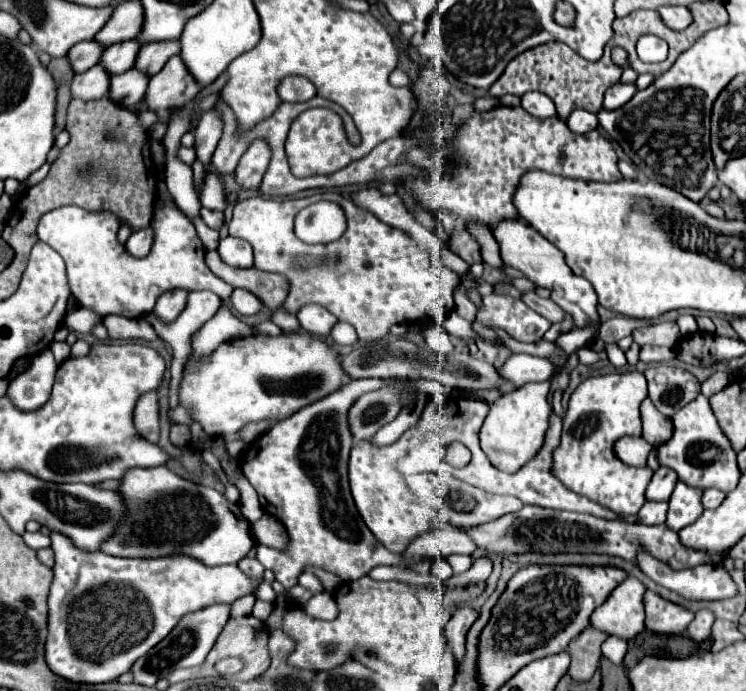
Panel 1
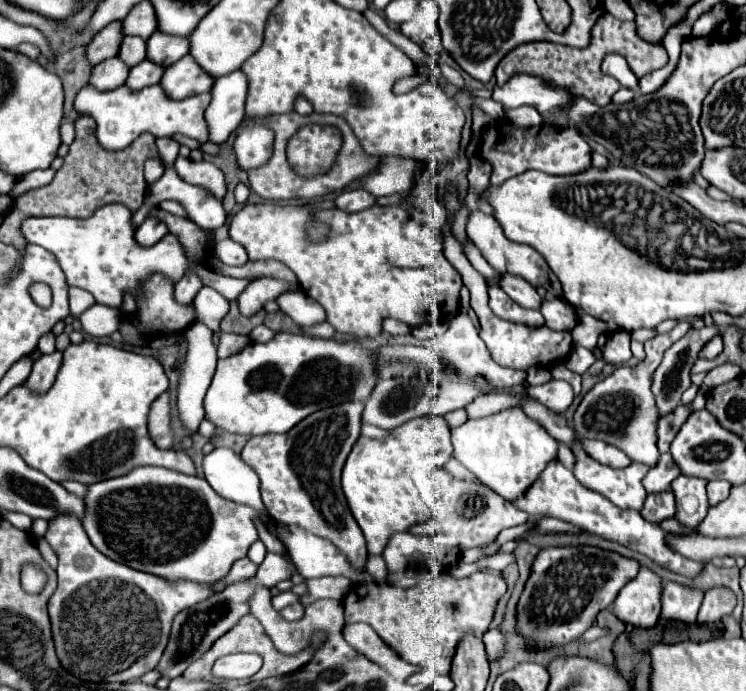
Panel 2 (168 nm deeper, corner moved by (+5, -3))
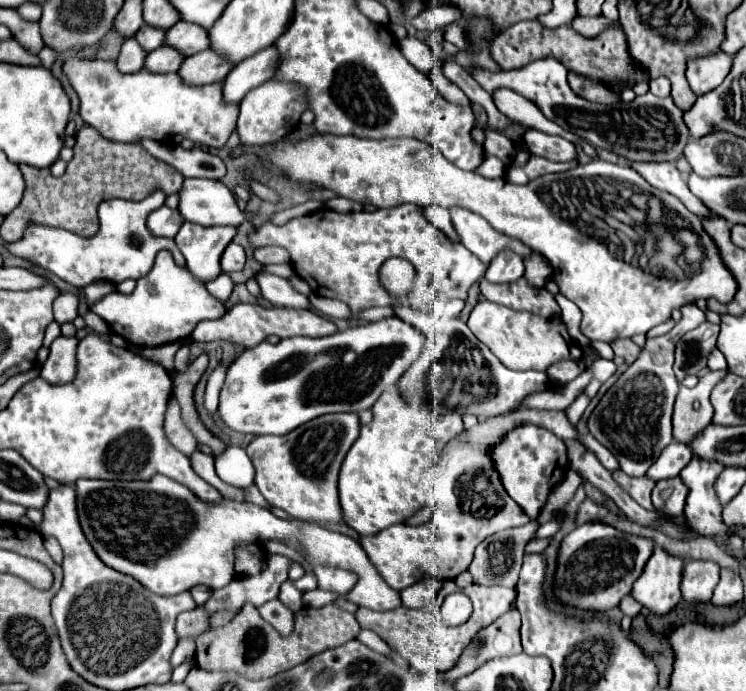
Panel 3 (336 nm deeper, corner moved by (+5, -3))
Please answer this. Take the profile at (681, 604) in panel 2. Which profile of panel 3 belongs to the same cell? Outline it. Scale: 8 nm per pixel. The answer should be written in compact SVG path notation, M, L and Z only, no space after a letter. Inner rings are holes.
M688 562L684 564L680 592L686 602L710 602L712 590L720 580L716 562Z

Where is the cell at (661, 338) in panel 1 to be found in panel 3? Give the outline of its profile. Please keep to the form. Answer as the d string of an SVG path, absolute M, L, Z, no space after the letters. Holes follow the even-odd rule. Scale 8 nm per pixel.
M696 304L682 306L680 312L682 320L668 334L646 340L638 360L630 364L624 376L620 376L618 382L602 396L588 418L590 434L598 442L606 444L606 448L618 458L620 468L630 476L644 476L660 456L662 448L672 440L672 406L678 390L678 382L672 378L674 346L688 330L694 330L706 320L704 312Z

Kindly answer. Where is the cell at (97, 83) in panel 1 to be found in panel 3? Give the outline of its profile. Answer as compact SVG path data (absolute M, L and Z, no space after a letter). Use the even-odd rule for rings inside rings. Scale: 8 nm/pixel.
M128 38L128 40L122 44L120 54L118 54L118 58L116 58L118 72L122 72L122 74L134 74L136 70L142 68L144 58L146 58L146 52L140 48L140 44L138 44L134 38Z

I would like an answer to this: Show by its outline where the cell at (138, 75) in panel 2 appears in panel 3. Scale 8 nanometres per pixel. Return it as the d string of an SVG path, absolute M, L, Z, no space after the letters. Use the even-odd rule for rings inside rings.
M160 46L156 50L152 50L148 56L146 56L146 62L144 62L144 70L150 70L150 72L156 72L156 74L168 74L168 72L178 72L180 64L182 64L182 56L180 52L176 52L174 48L166 48L166 46Z

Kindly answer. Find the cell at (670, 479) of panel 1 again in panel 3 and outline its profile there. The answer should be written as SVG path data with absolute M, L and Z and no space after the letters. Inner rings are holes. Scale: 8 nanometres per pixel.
M668 444L660 458L650 466L650 470L646 472L648 478L652 478L654 482L664 480L664 478L676 478L680 474L680 470L692 460L692 452L688 450L688 446L684 444Z

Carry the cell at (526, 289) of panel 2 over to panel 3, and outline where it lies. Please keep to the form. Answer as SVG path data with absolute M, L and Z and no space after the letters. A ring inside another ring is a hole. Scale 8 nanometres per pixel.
M498 254L486 270L486 280L492 284L512 284L524 276L524 260L518 254Z

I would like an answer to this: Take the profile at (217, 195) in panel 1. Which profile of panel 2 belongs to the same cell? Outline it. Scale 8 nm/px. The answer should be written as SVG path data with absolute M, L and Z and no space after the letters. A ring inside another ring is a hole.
M178 156L174 162L174 170L178 176L190 184L202 186L210 190L216 198L224 198L226 194L226 184L224 184L224 174L220 168L216 168L210 160L200 160L194 162L190 158Z

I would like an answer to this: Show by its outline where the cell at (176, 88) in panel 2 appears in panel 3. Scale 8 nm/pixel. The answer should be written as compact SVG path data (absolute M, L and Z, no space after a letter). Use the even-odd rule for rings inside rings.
M202 50L194 56L188 56L182 62L178 76L188 86L206 86L206 84L222 82L230 72L230 68L232 64L224 62L224 58L220 58L216 52Z

